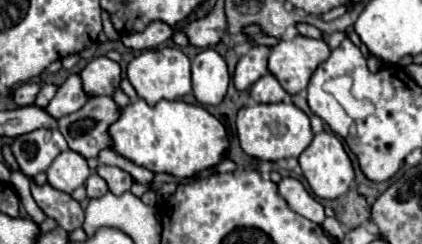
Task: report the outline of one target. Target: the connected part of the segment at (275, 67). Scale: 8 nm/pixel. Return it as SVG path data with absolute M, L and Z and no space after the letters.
M294 36L280 40L268 58L268 70L284 84L288 94L298 94L308 86L312 72L330 56L330 48L324 40L306 36Z

